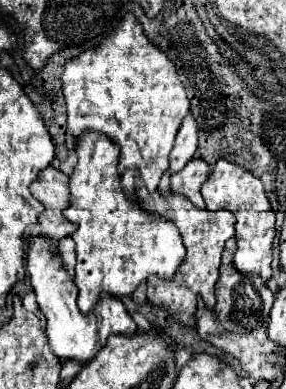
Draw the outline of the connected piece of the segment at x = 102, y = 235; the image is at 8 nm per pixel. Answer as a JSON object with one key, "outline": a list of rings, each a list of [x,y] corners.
{"outline":[[[87,133],[77,149],[77,167],[71,175],[69,189],[71,189],[71,205],[63,211],[69,221],[77,225],[77,231],[71,235],[75,241],[75,251],[77,251],[77,267],[75,267],[75,285],[79,289],[77,305],[81,313],[89,313],[99,301],[101,295],[107,293],[111,297],[127,297],[133,295],[133,291],[139,287],[139,283],[145,283],[149,275],[159,275],[165,281],[171,281],[175,277],[175,271],[185,259],[185,247],[181,241],[179,231],[175,225],[169,221],[153,221],[149,215],[139,209],[139,205],[133,205],[129,197],[123,193],[119,185],[119,173],[117,173],[117,163],[119,163],[119,147],[111,145],[107,137],[101,133]]]}

